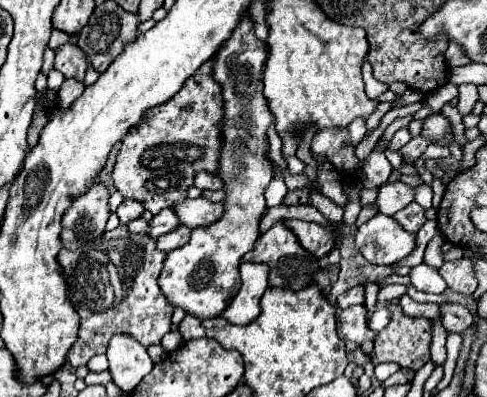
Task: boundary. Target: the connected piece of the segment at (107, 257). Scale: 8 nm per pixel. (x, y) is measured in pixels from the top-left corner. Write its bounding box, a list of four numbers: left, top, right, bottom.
[58,225,172,367]

